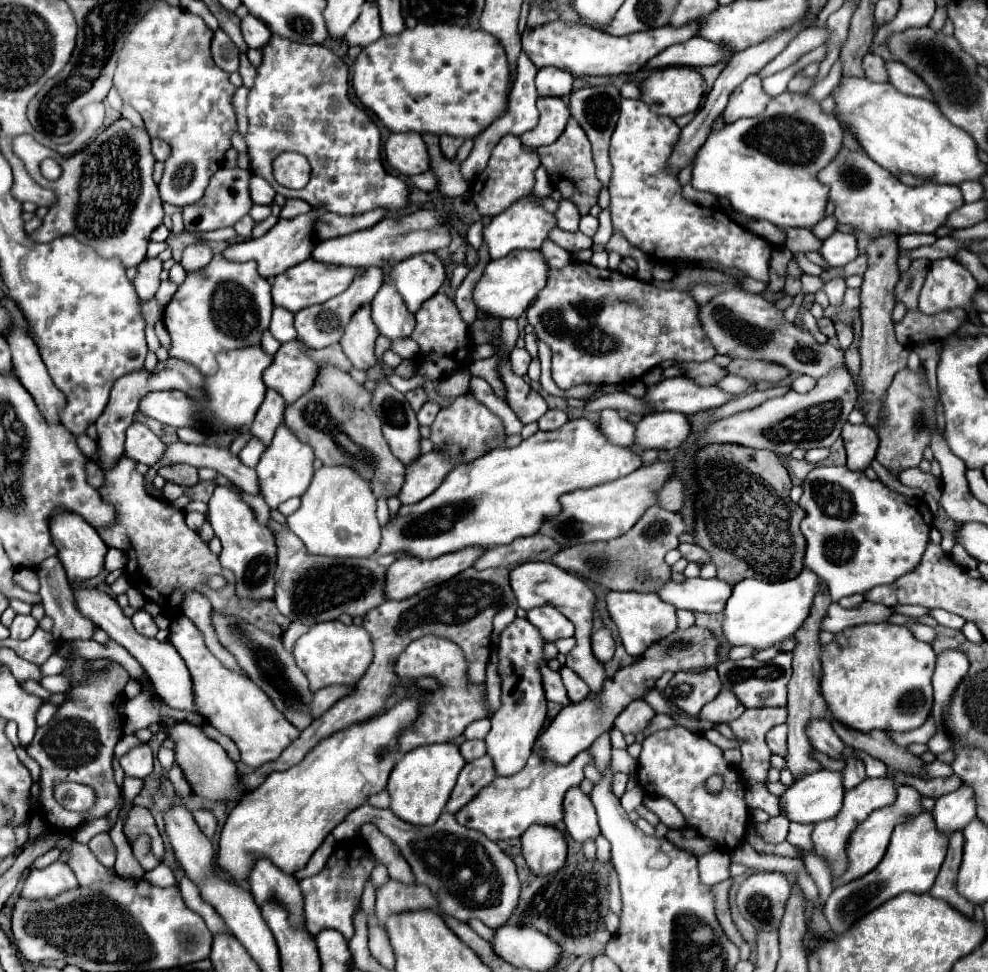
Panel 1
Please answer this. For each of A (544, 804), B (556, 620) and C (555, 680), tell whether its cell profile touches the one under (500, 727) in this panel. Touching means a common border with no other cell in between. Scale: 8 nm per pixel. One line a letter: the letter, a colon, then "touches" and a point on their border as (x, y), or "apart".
A: touches (517, 771)
B: touches (537, 628)
C: touches (542, 682)

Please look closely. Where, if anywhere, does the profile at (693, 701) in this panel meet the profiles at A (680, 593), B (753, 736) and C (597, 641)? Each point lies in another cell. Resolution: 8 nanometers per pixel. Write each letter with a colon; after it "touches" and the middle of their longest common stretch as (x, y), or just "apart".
A: apart
B: apart
C: apart

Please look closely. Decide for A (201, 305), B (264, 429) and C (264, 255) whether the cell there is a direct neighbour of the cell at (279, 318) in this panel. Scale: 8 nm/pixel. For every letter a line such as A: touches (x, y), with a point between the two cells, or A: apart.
A: touches (270, 318)
B: apart
C: apart

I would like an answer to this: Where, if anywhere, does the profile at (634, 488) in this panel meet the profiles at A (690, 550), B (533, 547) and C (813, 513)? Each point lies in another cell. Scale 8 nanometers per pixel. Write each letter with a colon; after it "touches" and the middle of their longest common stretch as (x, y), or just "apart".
A: apart
B: touches (551, 538)
C: apart

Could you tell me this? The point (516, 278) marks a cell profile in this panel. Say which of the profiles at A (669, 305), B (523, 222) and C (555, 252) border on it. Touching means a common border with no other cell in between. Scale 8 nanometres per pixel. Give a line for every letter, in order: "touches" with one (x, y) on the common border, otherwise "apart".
A: touches (540, 290)
B: touches (515, 251)
C: touches (544, 258)

